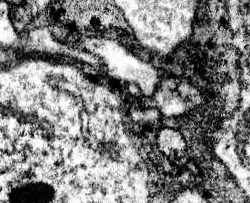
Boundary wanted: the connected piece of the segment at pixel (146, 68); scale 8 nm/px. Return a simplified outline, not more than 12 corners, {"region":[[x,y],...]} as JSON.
{"region":[[79,37],[103,73],[139,85],[145,97],[171,77],[119,41]]}

